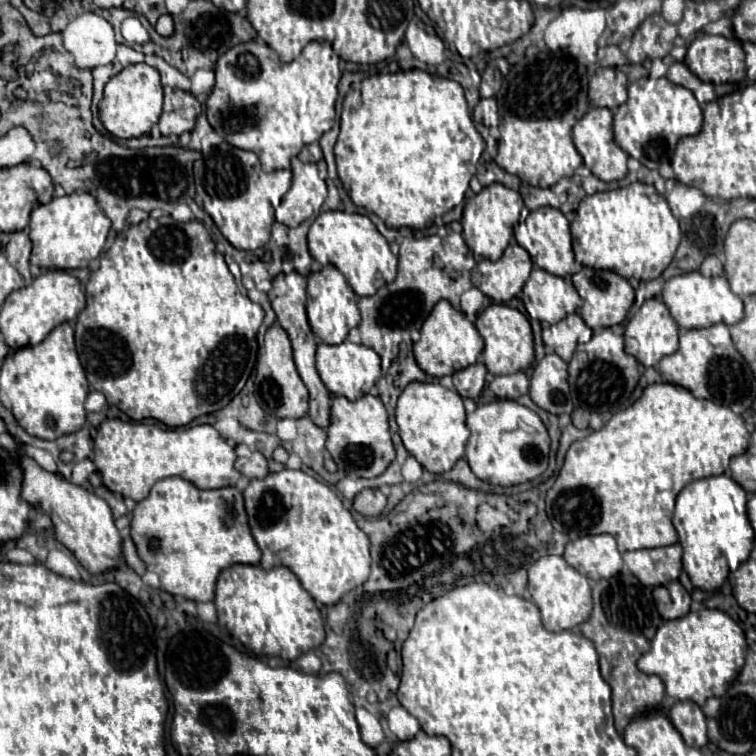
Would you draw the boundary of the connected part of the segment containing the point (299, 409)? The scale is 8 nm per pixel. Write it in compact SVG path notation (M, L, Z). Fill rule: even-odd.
M277 323L267 329L263 347L259 349L257 375L255 375L255 397L257 397L259 407L277 419L285 419L285 417L301 419L307 415L307 409L309 409L309 393L295 369L291 341L287 333L283 331L283 327Z

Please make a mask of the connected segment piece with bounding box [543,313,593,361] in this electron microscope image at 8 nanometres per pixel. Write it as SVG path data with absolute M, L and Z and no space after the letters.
M577 313L567 315L559 323L543 329L543 343L551 347L563 361L569 361L579 343L590 341L593 331Z

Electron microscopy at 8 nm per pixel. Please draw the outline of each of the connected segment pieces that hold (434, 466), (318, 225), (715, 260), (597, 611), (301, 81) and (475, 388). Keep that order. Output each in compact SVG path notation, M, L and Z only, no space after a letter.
M409 383L399 401L397 401L397 425L399 425L399 435L405 445L405 449L431 473L445 473L449 471L463 455L465 455L465 445L469 431L465 427L465 409L463 401L455 391L445 389L441 383Z
M323 211L313 221L309 235L307 235L309 253L315 261L323 267L333 265L337 267L351 289L359 295L375 295L379 287L393 283L397 275L397 257L391 253L389 243L377 231L367 215L359 213L345 213L345 211Z
M711 255L711 257L707 257L707 259L703 261L703 265L701 265L699 271L701 271L701 275L705 275L705 277L719 277L719 275L723 275L723 263L721 263L719 257Z
M621 571L611 579L601 579L595 583L593 613L591 619L579 625L579 631L583 637L593 641L599 653L601 675L613 689L613 717L619 733L635 713L661 705L661 699L665 697L663 681L657 675L647 675L637 669L637 659L643 651L647 651L659 623L663 623L663 619L655 609L651 587L641 585L629 571Z
M255 39L251 43L231 47L231 51L221 55L215 67L215 75L217 83L207 99L207 119L211 127L215 129L217 123L217 133L227 143L259 155L263 171L267 173L277 169L289 169L291 157L299 155L299 151L305 145L319 141L321 135L329 131L335 123L337 83L341 79L341 71L339 71L339 55L331 49L329 43L313 41L301 51L301 55L295 61L283 63L271 47Z
M475 363L471 367L465 367L463 371L457 371L453 375L453 385L461 397L469 397L477 401L481 397L481 391L485 387L485 375L487 369L483 363Z

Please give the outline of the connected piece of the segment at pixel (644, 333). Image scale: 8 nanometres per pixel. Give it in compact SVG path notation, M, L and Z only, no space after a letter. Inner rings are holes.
M649 299L643 303L643 307L631 317L631 321L625 327L625 353L633 355L641 365L653 367L657 365L665 355L671 355L677 351L677 323L673 321L669 309L661 299Z

